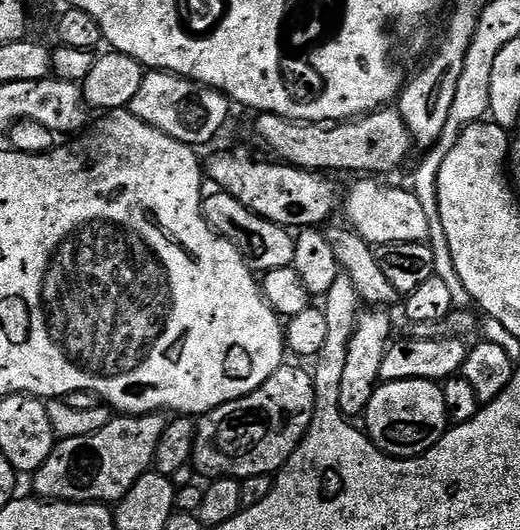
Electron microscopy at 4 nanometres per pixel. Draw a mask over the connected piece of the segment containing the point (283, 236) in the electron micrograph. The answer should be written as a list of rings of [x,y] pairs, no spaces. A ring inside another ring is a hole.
[[[214,190],[214,195],[206,194],[201,201],[201,211],[218,235],[234,243],[245,256],[245,262],[254,272],[264,273],[271,269],[292,267],[295,257],[295,239],[286,228],[273,224],[256,215],[247,205],[240,204],[235,197],[223,190]]]

